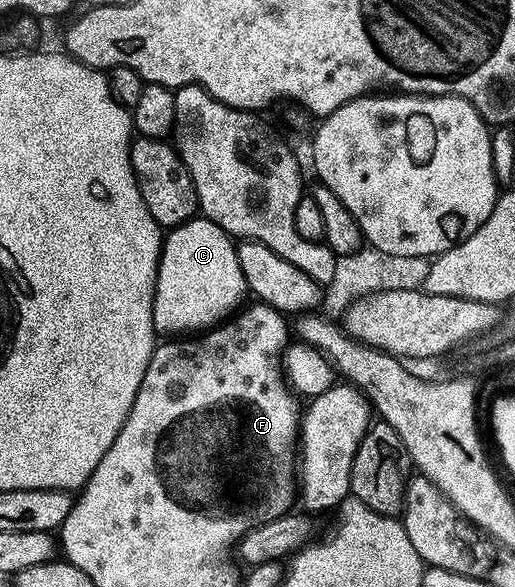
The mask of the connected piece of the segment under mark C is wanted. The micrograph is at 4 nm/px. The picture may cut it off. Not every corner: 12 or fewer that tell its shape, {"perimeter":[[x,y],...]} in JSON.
{"perimeter":[[206,217],[166,232],[156,332],[202,333],[244,302],[232,236]]}

